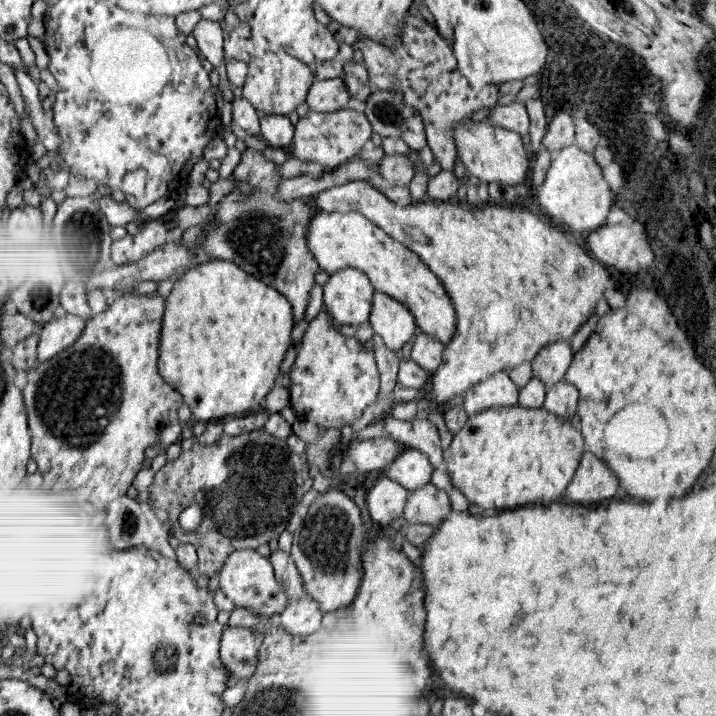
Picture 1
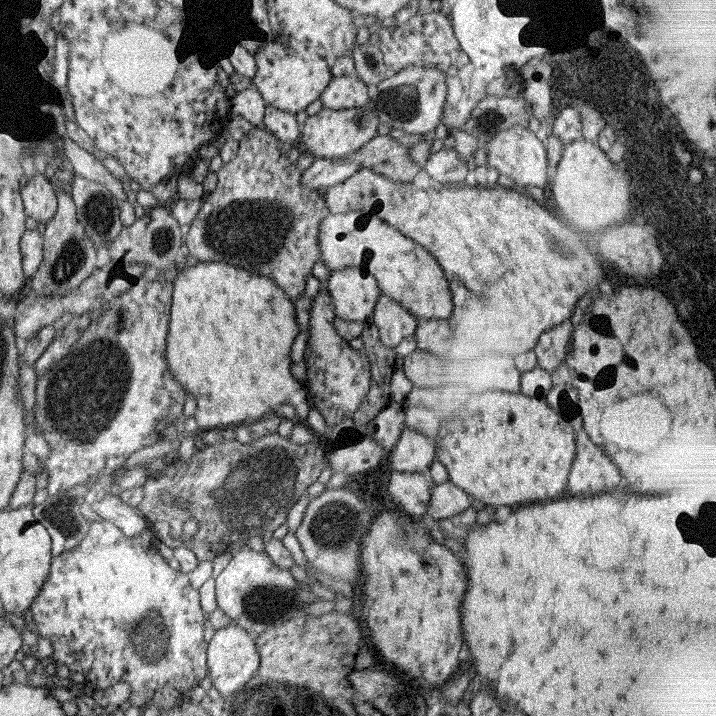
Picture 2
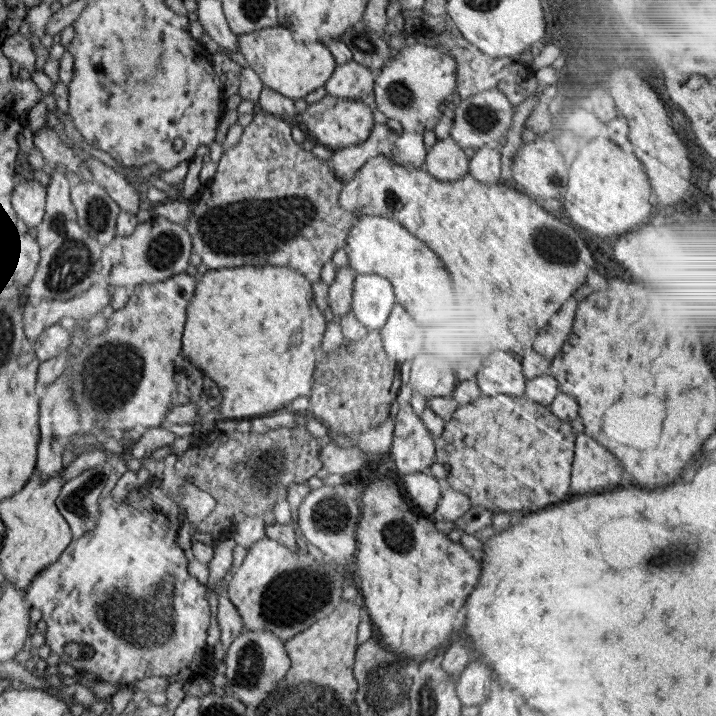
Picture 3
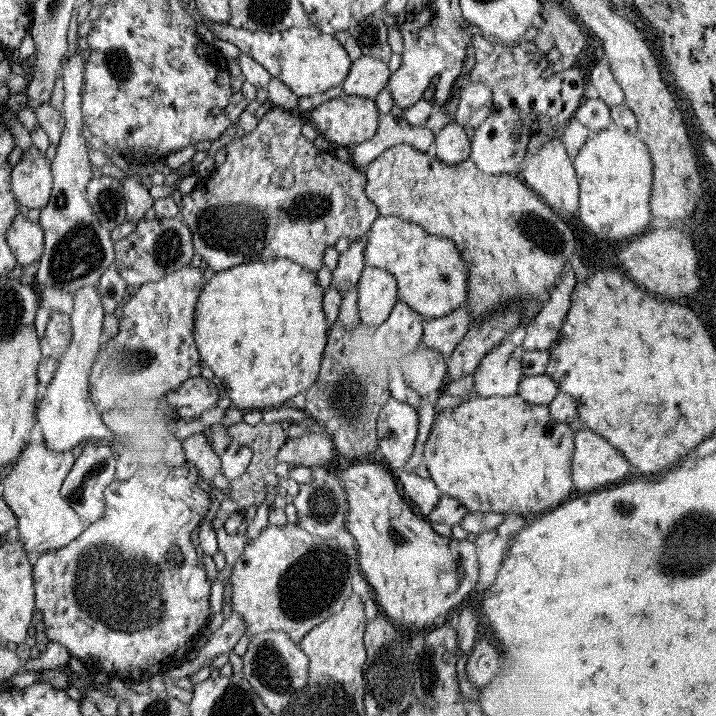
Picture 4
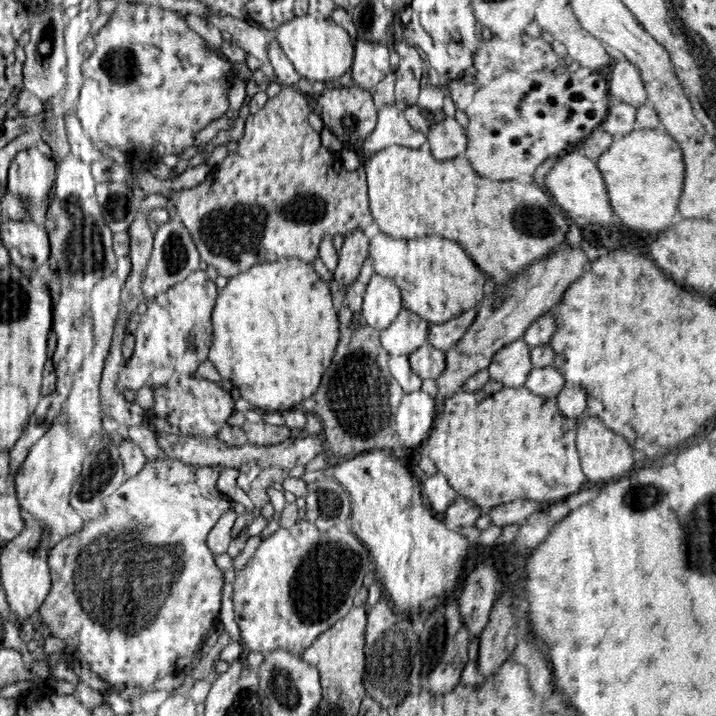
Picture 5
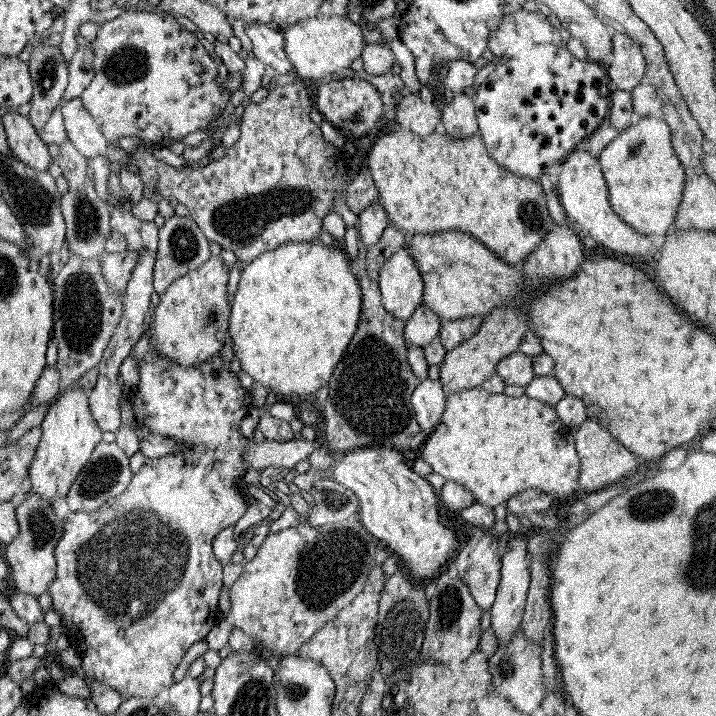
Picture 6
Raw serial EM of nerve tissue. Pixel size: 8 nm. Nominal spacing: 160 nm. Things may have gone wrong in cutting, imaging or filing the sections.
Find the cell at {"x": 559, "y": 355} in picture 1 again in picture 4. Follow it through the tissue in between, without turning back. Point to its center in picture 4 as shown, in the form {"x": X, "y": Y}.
{"x": 542, "y": 333}

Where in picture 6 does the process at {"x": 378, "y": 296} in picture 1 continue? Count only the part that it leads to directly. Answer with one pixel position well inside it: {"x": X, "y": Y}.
{"x": 424, "y": 326}

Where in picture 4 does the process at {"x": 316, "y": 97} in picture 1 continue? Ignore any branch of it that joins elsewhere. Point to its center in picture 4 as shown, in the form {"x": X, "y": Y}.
{"x": 369, "y": 77}

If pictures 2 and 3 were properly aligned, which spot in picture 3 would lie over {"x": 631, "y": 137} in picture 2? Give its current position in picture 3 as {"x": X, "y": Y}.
{"x": 635, "y": 140}

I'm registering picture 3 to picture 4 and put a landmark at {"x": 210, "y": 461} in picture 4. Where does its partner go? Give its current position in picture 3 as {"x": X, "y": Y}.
{"x": 214, "y": 467}

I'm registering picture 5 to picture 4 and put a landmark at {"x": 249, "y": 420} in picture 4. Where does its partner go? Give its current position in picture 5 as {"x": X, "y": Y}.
{"x": 253, "y": 425}

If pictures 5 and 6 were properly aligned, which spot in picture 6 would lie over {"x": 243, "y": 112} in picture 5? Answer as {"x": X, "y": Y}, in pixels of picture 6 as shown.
{"x": 234, "y": 114}

